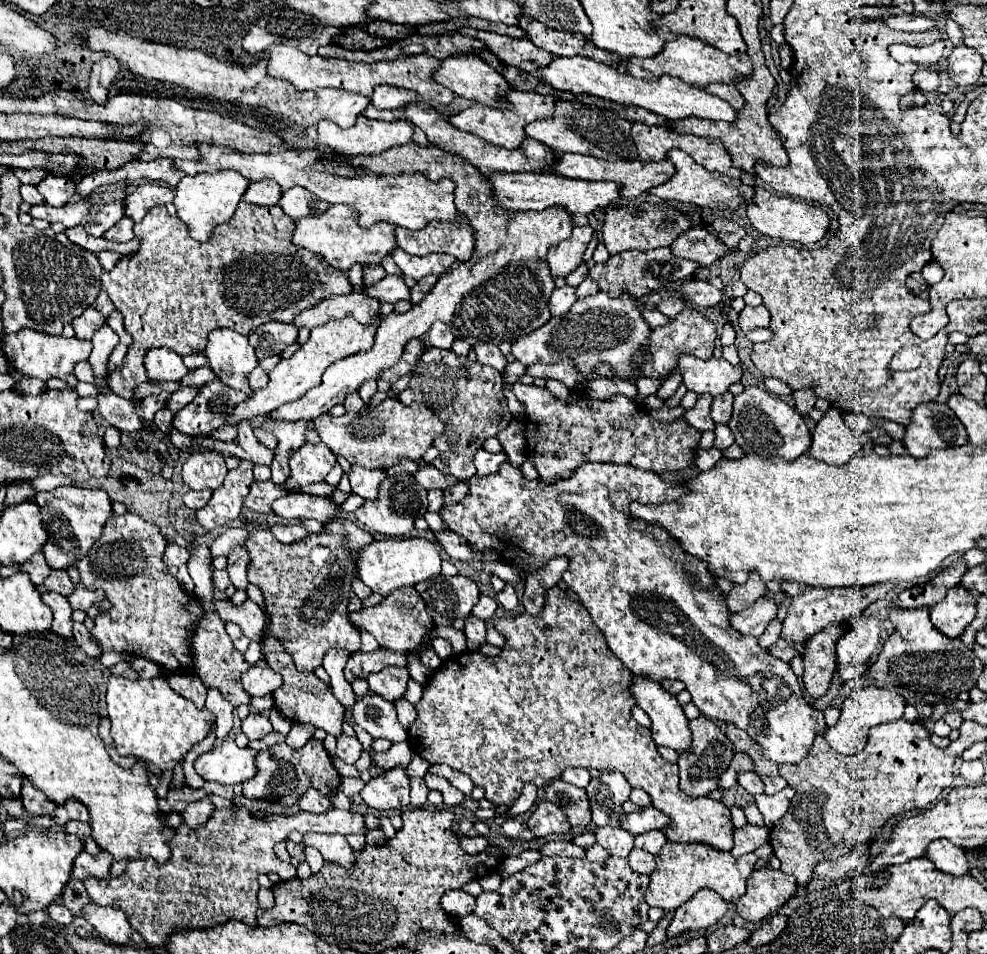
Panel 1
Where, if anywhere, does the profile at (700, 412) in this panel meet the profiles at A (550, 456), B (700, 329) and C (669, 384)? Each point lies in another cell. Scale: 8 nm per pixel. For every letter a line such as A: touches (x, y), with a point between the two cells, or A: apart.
A: touches (690, 425)
B: apart
C: apart

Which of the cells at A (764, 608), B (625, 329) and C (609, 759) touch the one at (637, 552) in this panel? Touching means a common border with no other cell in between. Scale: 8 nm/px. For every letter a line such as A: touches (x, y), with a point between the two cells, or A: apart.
A: touches (739, 632)
B: apart
C: touches (605, 640)

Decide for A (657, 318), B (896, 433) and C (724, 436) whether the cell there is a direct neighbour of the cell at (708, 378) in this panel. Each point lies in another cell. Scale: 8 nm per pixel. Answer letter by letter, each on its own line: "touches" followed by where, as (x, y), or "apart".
A: apart
B: apart
C: apart

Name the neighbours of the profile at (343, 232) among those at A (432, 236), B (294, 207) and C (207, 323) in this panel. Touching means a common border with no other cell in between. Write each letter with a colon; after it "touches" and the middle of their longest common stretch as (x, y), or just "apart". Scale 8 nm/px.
A: touches (395, 237)
B: touches (314, 215)
C: touches (313, 252)

